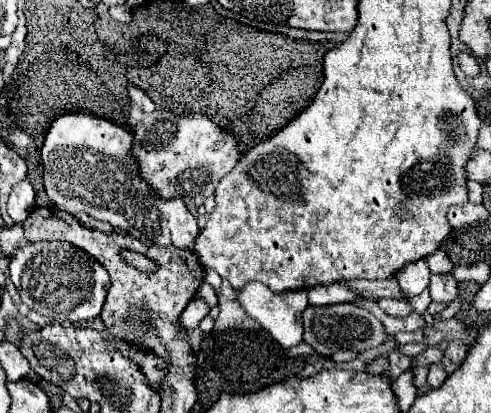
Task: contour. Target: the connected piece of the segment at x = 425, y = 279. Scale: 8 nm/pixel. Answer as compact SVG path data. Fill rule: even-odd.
M424 260L412 262L398 272L398 286L404 298L418 296L424 288L428 288L428 284L430 284L430 270Z

